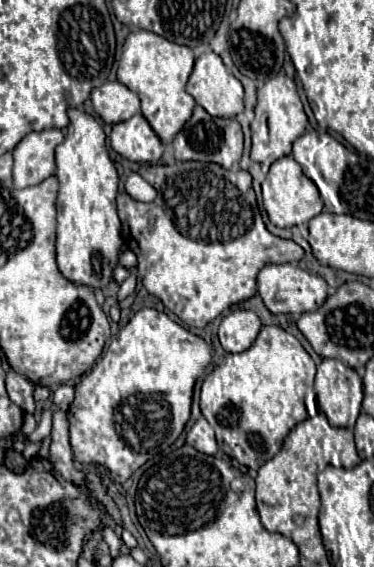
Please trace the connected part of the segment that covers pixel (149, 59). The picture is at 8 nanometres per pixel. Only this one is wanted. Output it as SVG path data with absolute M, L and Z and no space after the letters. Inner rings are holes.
M132 31L122 47L122 59L118 67L118 81L134 91L142 101L142 115L148 119L162 143L170 143L174 135L184 127L194 109L194 99L186 93L186 81L194 65L194 51L186 45L172 43L152 31Z

